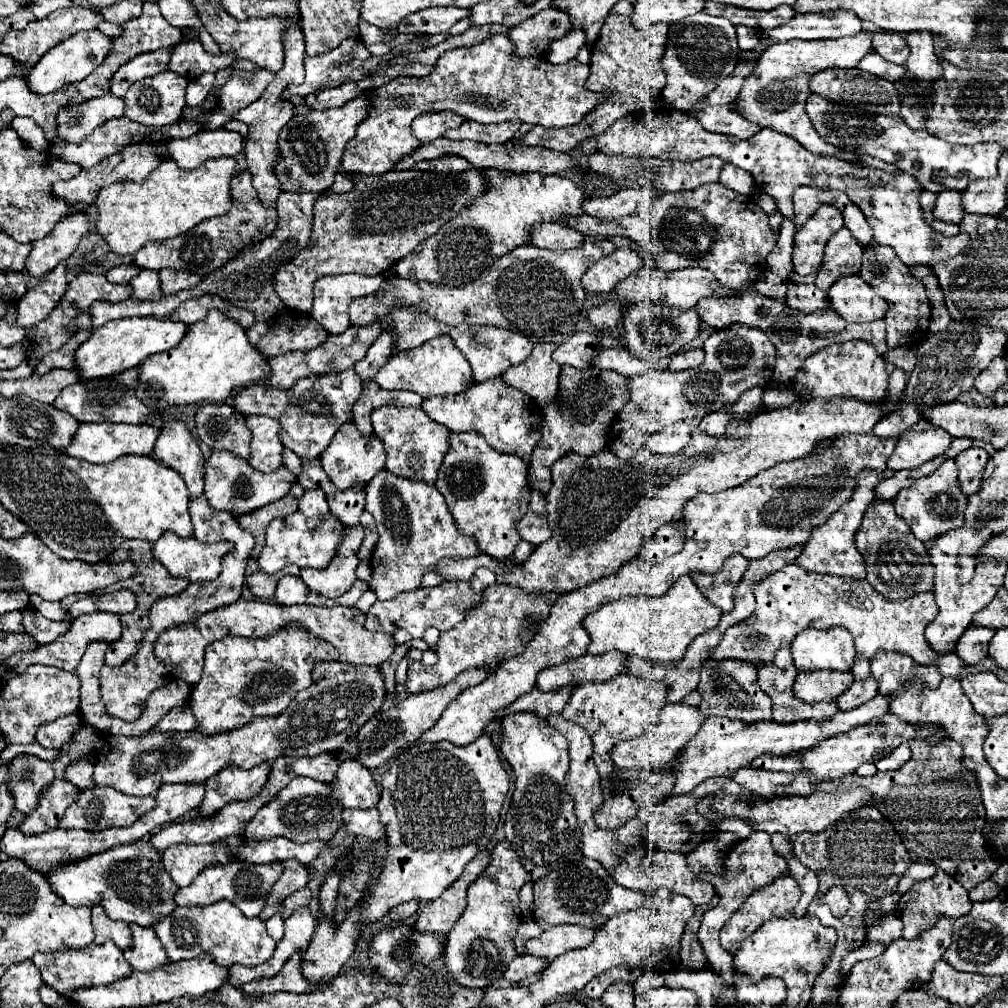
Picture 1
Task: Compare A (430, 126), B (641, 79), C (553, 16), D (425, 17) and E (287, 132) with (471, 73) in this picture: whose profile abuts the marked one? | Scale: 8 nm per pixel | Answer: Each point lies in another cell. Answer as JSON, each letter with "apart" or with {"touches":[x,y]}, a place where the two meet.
{"A":{"touches":[432,111]},"B":{"touches":[585,114]},"C":{"touches":[519,56]},"D":"apart","E":{"touches":[357,128]}}

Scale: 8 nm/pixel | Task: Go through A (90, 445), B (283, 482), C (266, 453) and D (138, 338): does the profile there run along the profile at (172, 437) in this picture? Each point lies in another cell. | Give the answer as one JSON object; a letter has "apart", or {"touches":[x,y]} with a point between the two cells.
{"A":{"touches":[155,440]},"B":{"touches":[204,475]},"C":"apart","D":"apart"}

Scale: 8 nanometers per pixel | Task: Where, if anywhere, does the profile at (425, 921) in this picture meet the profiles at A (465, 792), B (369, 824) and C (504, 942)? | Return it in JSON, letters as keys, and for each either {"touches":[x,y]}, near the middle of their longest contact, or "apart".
{"A":{"touches":[459,876]},"B":"apart","C":{"touches":[466,895]}}

